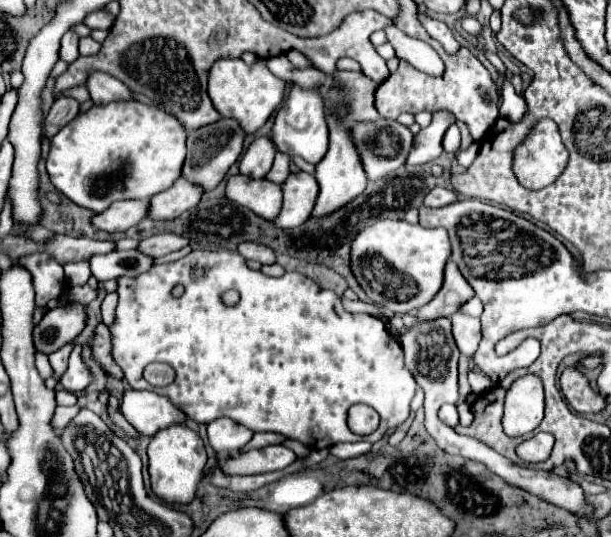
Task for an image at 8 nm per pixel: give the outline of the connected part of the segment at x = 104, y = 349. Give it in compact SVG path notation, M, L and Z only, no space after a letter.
M99 323L97 329L95 329L95 337L93 337L93 357L99 361L100 367L108 374L117 379L123 379L123 371L113 361L113 355L111 355L111 337L109 337L109 327Z

